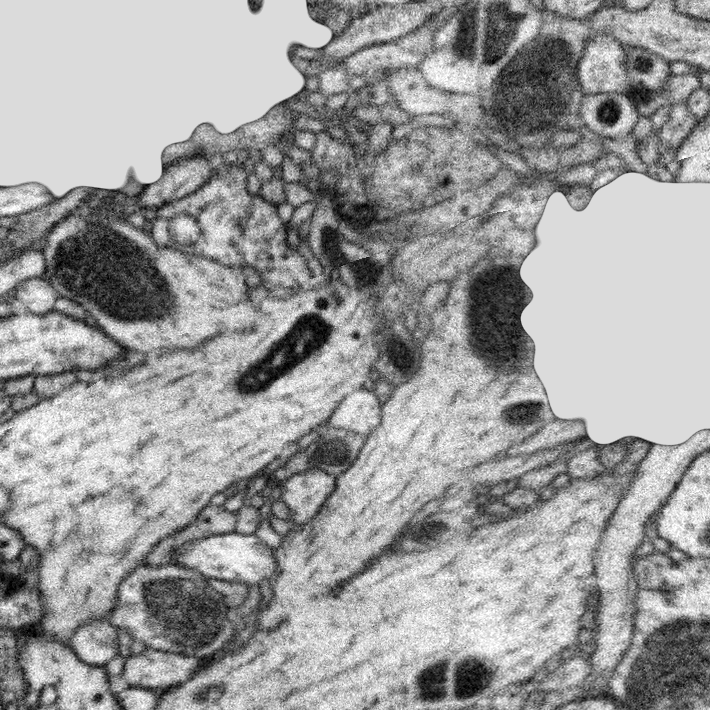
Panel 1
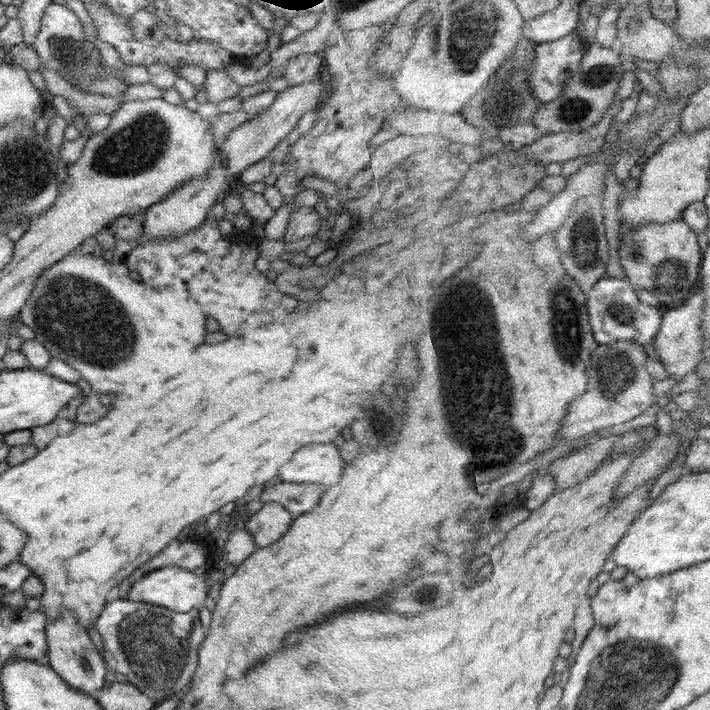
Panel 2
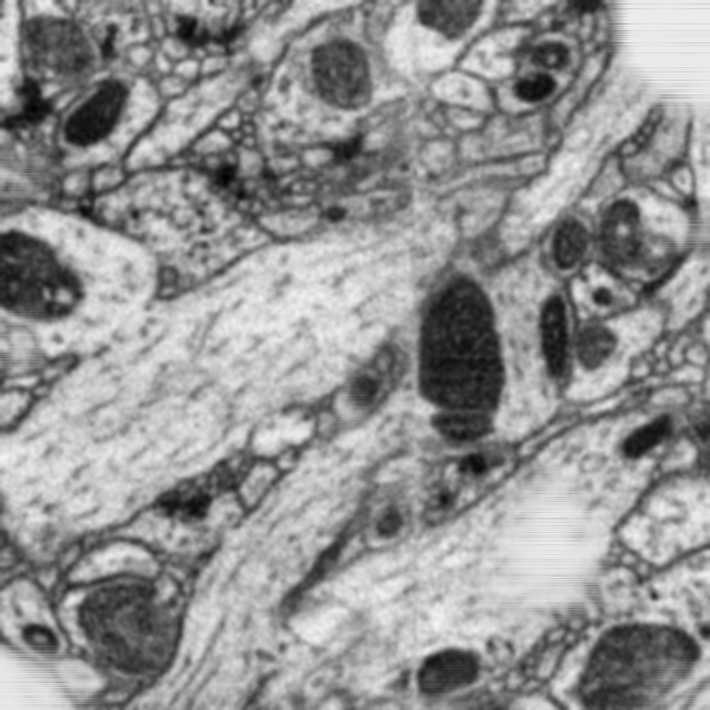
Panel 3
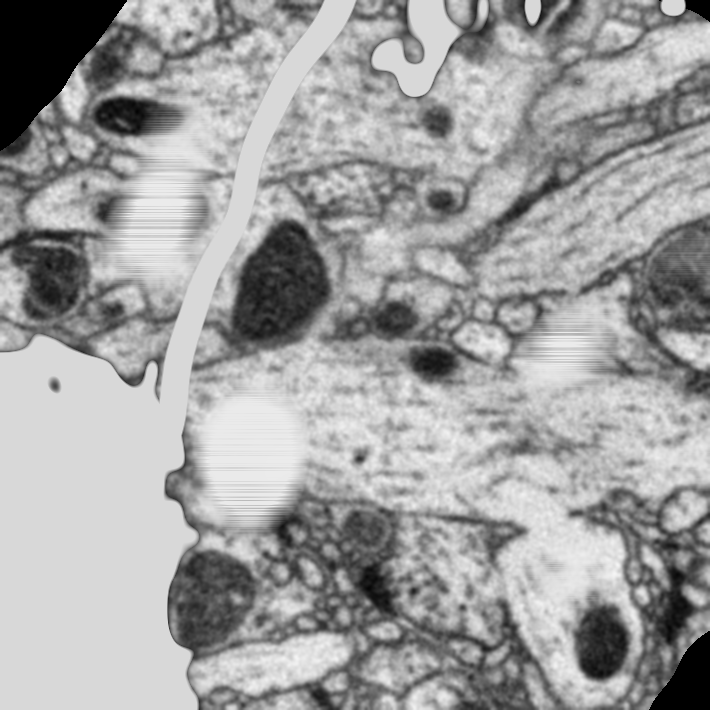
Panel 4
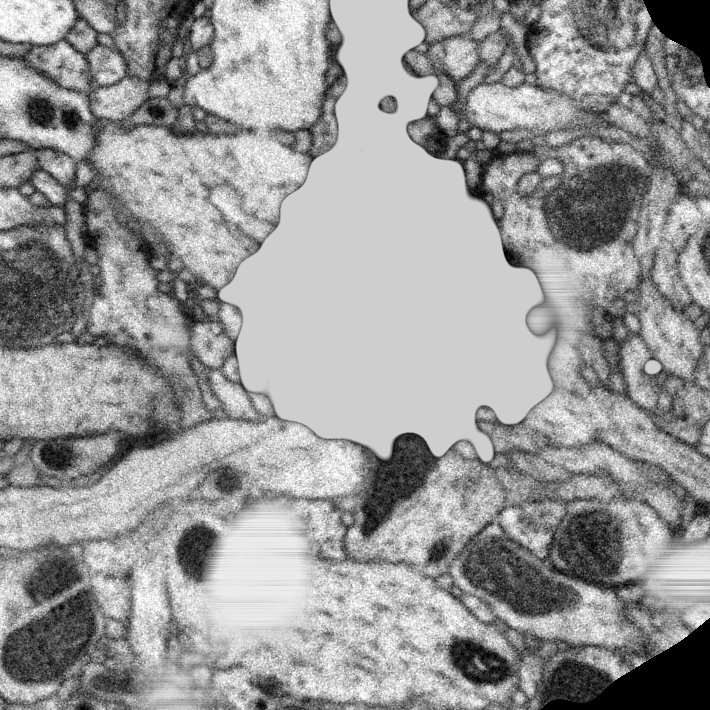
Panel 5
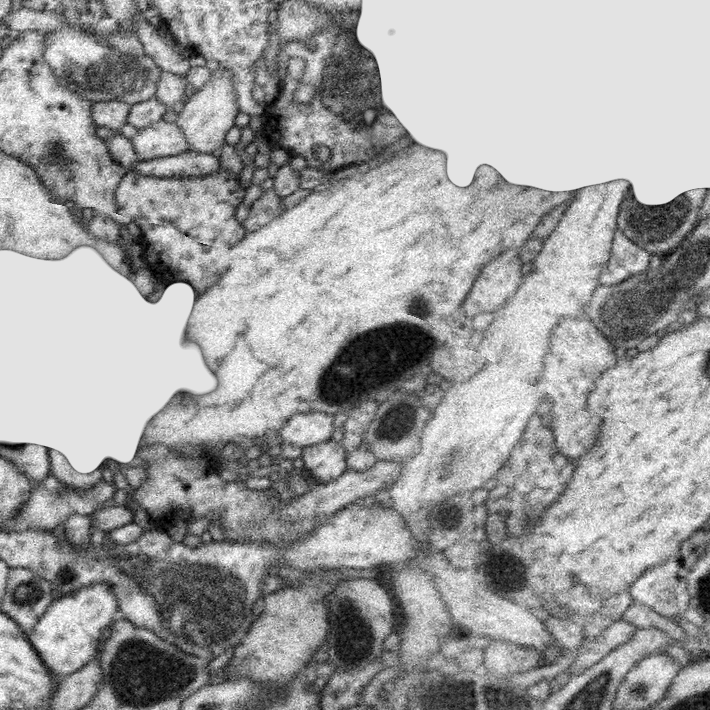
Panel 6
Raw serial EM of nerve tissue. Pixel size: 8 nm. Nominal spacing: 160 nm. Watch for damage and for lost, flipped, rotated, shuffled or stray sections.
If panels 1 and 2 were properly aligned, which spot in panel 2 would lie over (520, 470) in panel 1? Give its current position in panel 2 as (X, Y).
(495, 508)

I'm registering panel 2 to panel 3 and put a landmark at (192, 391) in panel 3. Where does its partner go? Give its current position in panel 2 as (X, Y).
(217, 428)

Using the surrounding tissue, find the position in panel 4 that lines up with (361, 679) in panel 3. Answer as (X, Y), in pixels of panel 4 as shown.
(558, 96)

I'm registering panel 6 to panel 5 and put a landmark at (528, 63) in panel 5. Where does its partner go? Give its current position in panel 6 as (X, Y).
(196, 52)

